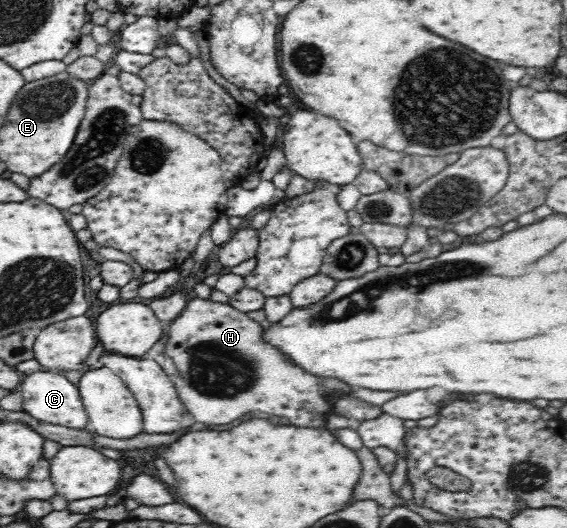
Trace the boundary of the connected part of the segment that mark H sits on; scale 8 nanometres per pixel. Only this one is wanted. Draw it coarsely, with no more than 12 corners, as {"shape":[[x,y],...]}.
{"shape":[[229,303],[166,325],[170,378],[195,422],[249,411],[325,427],[345,393],[263,340]]}

